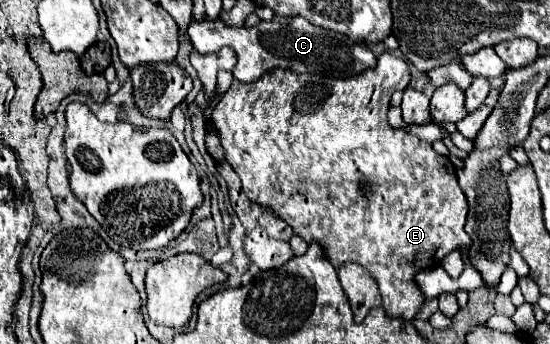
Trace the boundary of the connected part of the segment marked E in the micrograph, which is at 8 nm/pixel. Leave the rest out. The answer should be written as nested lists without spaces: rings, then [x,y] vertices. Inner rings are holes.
[[[384,52],[378,58],[378,66],[374,70],[362,72],[360,76],[352,76],[352,78],[326,78],[326,76],[316,76],[316,74],[298,74],[298,72],[290,72],[286,68],[274,68],[272,72],[266,72],[264,76],[260,76],[258,80],[254,80],[250,84],[234,78],[230,90],[222,96],[222,100],[212,110],[212,116],[210,116],[212,124],[218,130],[218,138],[220,138],[220,144],[224,148],[226,162],[234,168],[234,172],[242,180],[244,194],[252,202],[260,204],[262,208],[270,208],[274,214],[278,214],[294,230],[294,234],[300,236],[304,242],[308,242],[308,244],[318,242],[322,246],[326,258],[336,268],[340,268],[346,262],[362,264],[376,278],[376,282],[380,286],[382,306],[384,306],[386,314],[392,318],[402,318],[402,320],[412,320],[426,300],[422,290],[416,286],[414,276],[422,270],[438,266],[442,262],[442,258],[446,254],[454,252],[456,248],[464,248],[464,246],[472,244],[470,236],[464,232],[468,204],[466,204],[466,196],[464,196],[462,188],[458,186],[454,164],[446,156],[434,152],[430,142],[422,142],[420,138],[412,136],[404,128],[392,128],[386,120],[392,92],[404,90],[408,86],[408,82],[410,82],[408,62],[404,58],[392,54],[392,52]]]

